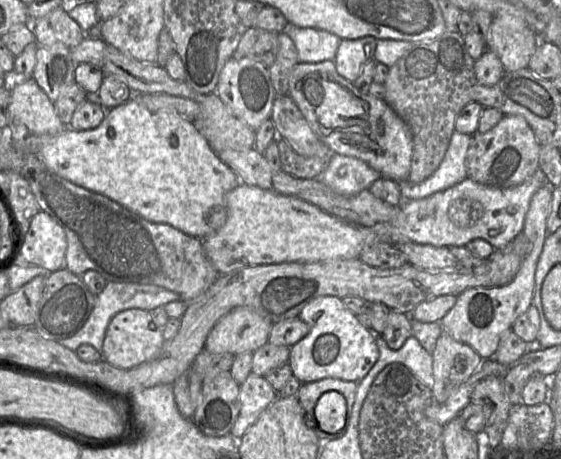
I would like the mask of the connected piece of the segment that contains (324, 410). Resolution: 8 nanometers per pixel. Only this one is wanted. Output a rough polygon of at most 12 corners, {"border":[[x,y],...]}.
{"border":[[338,391],[315,405],[315,425],[329,434],[346,431],[350,416]]}

